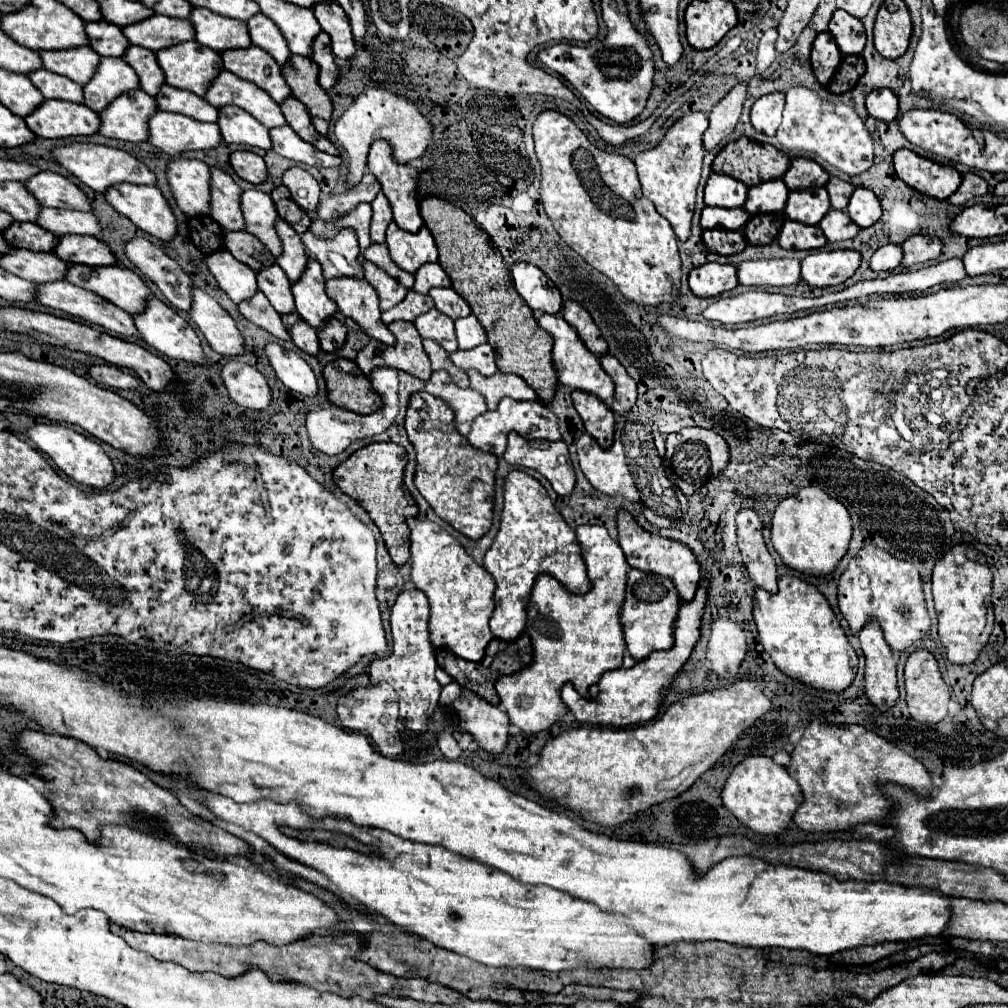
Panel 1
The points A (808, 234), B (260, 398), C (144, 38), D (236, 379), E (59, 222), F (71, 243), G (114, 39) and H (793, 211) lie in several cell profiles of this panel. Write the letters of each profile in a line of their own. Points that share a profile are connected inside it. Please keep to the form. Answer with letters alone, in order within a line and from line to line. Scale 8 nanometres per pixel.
A
B D
C
E
F
G
H

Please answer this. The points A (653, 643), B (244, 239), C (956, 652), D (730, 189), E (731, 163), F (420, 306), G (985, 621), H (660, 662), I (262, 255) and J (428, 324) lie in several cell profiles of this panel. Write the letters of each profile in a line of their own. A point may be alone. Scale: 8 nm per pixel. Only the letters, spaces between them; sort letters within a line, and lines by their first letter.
A
B I
C G
D
E
F
H
J

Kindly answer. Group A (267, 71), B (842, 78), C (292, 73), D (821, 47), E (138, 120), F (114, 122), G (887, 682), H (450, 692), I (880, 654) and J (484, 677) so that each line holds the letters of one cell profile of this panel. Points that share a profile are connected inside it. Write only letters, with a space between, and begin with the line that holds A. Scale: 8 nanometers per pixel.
A
B
C
D
E F
G I
H
J

